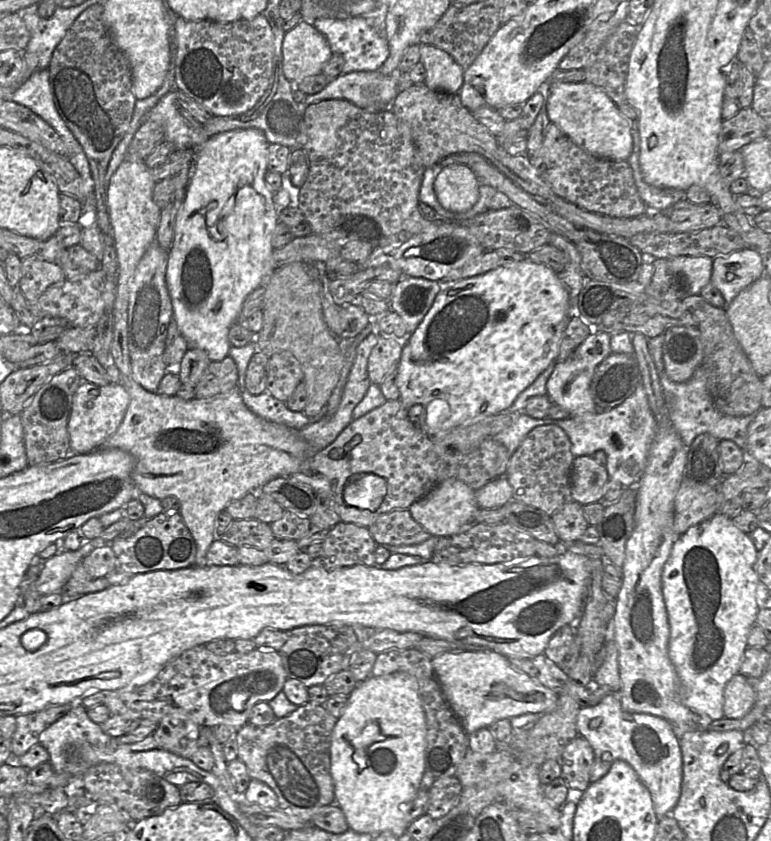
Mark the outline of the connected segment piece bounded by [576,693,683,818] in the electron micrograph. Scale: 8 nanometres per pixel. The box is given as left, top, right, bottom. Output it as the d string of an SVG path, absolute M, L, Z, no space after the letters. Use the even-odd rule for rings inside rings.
M610 693L597 705L580 708L576 718L576 727L578 735L585 738L593 749L594 759L590 769L591 783L605 776L615 761L623 760L635 771L649 790L657 816L661 818L670 815L681 795L683 757L679 738L669 721L651 714L626 712L621 707L618 695Z

